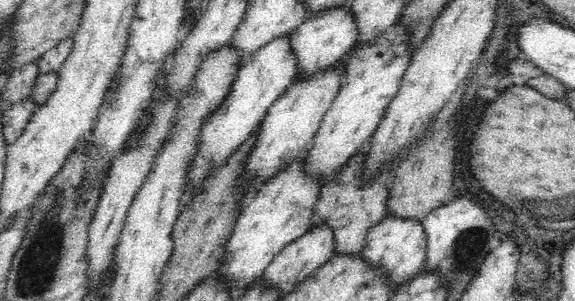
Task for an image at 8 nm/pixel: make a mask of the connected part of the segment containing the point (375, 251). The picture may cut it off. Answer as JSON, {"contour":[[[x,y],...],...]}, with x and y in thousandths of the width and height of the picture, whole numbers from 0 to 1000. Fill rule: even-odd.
{"contour":[[[675,704],[640,761],[630,844],[643,877],[661,877],[664,897],[682,917],[682,944],[692,947],[734,894],[739,880],[741,827],[744,784],[730,724],[708,724]]]}

